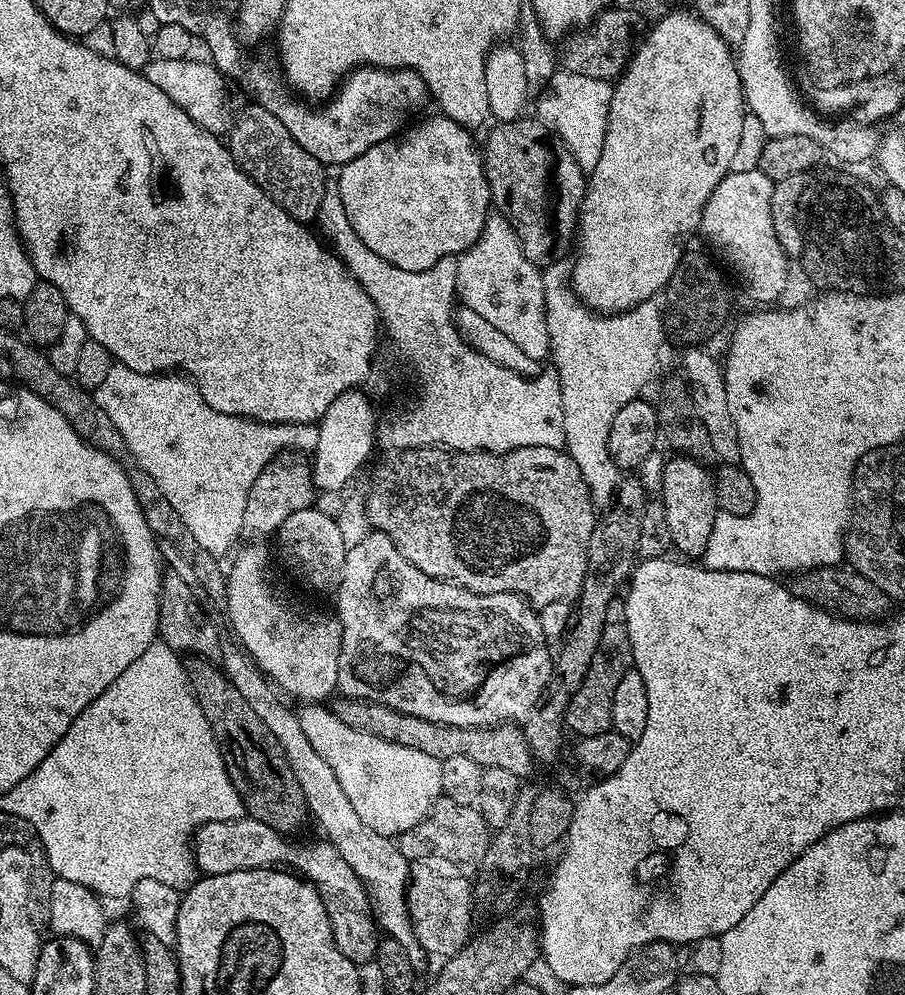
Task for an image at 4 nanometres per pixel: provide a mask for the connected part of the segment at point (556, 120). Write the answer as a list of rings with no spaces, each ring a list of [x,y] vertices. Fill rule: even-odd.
[[[569,77],[554,82],[535,119],[539,120],[542,116],[549,119],[547,127],[567,146],[574,162],[578,162],[581,170],[590,170],[598,166],[598,158],[602,158],[609,114],[610,104],[606,102],[604,84],[594,85],[584,78]]]

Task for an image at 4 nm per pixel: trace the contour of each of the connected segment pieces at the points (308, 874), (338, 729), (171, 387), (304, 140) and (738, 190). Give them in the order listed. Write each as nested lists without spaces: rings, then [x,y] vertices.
[[[251,818],[210,822],[196,830],[194,859],[197,869],[205,876],[255,868],[291,870],[303,876],[316,887],[326,906],[338,950],[346,954],[346,958],[350,958],[357,966],[364,966],[367,960],[375,961],[378,925],[368,889],[328,840],[319,838],[313,844],[299,844],[296,838],[289,838],[285,833],[266,826],[266,822],[258,822]]]
[[[308,702],[299,709],[302,731],[314,750],[333,768],[342,790],[354,806],[355,813],[371,832],[379,836],[399,838],[406,830],[425,820],[442,796],[442,770],[440,761],[398,746],[370,734],[350,730],[346,722],[334,715],[331,707],[320,702]]]
[[[113,363],[110,374],[106,374],[103,382],[94,389],[94,395],[98,406],[102,406],[102,410],[106,410],[106,414],[110,417],[110,422],[114,422],[114,426],[118,426],[118,434],[122,434],[122,438],[128,447],[127,455],[136,459],[133,460],[135,467],[146,470],[146,474],[150,474],[150,478],[154,478],[158,482],[162,494],[166,494],[166,502],[170,502],[170,506],[174,506],[174,510],[178,510],[182,522],[186,522],[186,530],[190,530],[190,534],[194,534],[194,538],[198,538],[202,542],[241,539],[244,530],[244,515],[246,514],[246,498],[250,494],[250,486],[254,486],[258,476],[273,463],[274,457],[272,455],[279,448],[291,446],[292,432],[294,432],[293,425],[281,424],[273,426],[271,424],[261,424],[242,416],[224,414],[211,408],[204,401],[195,384],[183,374],[157,374],[151,376],[150,374],[142,374],[138,370],[130,370],[124,364],[118,363]]]
[[[275,63],[272,64],[254,65],[248,72],[248,81],[244,84],[245,90],[252,92],[251,99],[255,103],[261,104],[266,110],[270,110],[270,114],[274,114],[274,118],[278,118],[282,122],[282,126],[286,126],[286,130],[290,130],[290,134],[302,146],[302,150],[314,154],[314,158],[318,158],[318,162],[325,166],[346,165],[354,158],[358,158],[358,154],[366,154],[366,150],[370,150],[370,146],[378,146],[378,142],[391,140],[413,119],[411,116],[430,100],[426,82],[422,82],[422,78],[417,72],[412,72],[408,68],[366,67],[355,69],[350,73],[341,83],[335,95],[327,102],[313,106],[293,95],[281,69]]]
[[[760,169],[729,172],[715,187],[703,208],[698,229],[715,252],[730,264],[742,280],[747,294],[761,305],[778,299],[788,288],[790,261],[776,234],[771,216],[771,200],[775,182]]]

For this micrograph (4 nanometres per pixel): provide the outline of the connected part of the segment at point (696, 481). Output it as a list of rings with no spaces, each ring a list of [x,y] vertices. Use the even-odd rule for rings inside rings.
[[[673,455],[673,460],[668,460],[664,464],[664,481],[660,484],[662,503],[666,510],[666,526],[670,526],[670,538],[672,539],[673,549],[684,558],[703,557],[706,544],[710,542],[710,530],[714,530],[716,521],[716,485],[709,469],[696,460],[691,460],[689,456]]]

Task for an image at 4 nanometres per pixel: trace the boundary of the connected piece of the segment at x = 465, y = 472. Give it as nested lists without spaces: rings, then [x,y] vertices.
[[[429,446],[427,448],[406,448],[391,453],[370,475],[368,494],[364,498],[365,514],[369,525],[375,531],[386,534],[394,546],[422,574],[430,574],[435,580],[447,580],[471,592],[498,594],[499,592],[519,592],[533,608],[539,610],[550,606],[550,602],[572,602],[577,599],[584,585],[588,569],[588,547],[590,534],[598,519],[598,509],[592,503],[592,494],[576,463],[567,451],[546,446],[526,446],[513,452],[449,452],[447,448]]]

